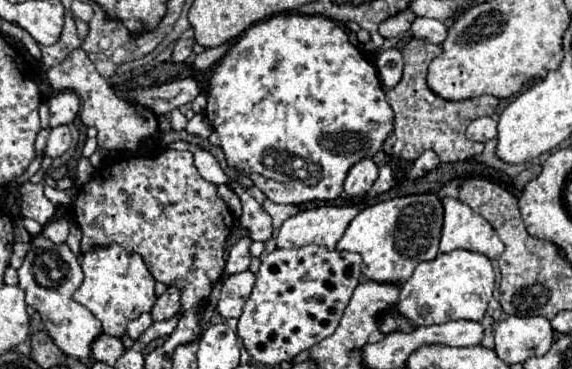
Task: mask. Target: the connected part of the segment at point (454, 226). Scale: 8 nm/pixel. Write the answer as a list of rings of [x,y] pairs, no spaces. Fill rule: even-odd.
[[[445,197],[445,221],[439,243],[440,253],[451,253],[455,249],[467,249],[481,253],[489,259],[497,259],[503,253],[503,243],[495,229],[477,215],[469,205],[459,199]]]

